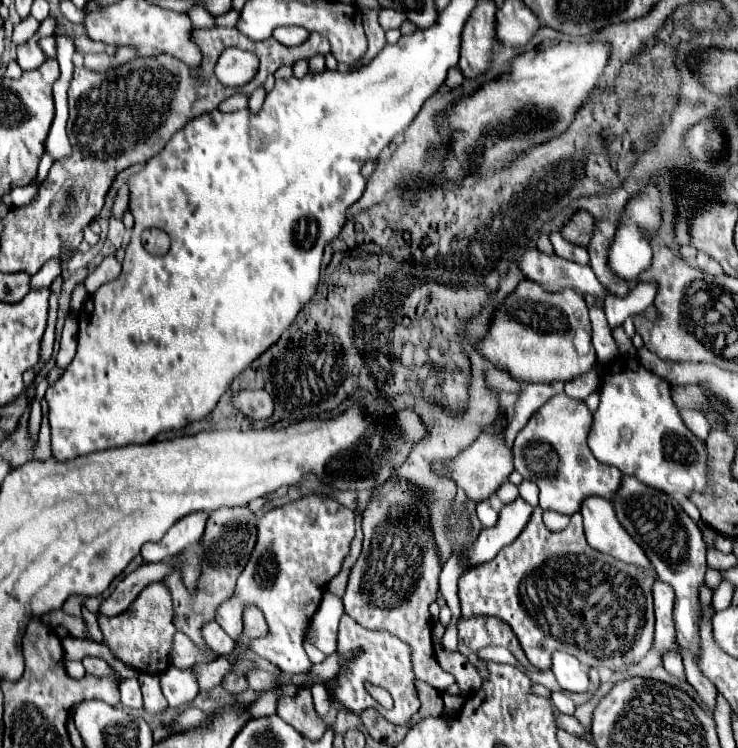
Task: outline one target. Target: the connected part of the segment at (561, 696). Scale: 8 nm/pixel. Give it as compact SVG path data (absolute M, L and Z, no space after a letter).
M562 691L552 693L552 695L550 695L550 701L552 701L554 707L556 707L560 713L564 713L564 715L572 715L574 709L576 709L572 699L570 699L566 693L562 693Z

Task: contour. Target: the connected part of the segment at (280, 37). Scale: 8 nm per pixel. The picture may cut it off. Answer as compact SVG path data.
M278 27L274 31L274 39L286 47L302 45L308 37L310 37L310 33L306 29L298 29L298 27Z

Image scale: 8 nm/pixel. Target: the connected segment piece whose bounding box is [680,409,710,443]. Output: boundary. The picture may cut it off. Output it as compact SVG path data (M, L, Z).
M682 409L682 411L680 411L680 417L682 417L684 425L686 425L698 439L702 439L702 443L706 443L708 433L710 433L710 429L706 429L706 419L704 419L698 411L694 411L694 409Z

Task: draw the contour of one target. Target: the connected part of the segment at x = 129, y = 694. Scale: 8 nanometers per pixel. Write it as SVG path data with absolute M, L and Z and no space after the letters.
M124 679L120 683L122 691L122 705L130 709L142 709L142 693L140 693L140 683L138 679Z

